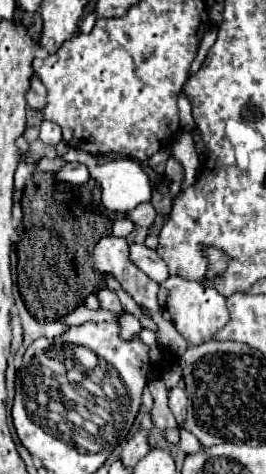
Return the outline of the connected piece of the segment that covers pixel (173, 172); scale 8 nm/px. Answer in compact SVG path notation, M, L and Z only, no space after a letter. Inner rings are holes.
M169 158L167 166L165 166L165 176L169 182L181 182L183 180L183 166L179 162L175 162L173 158Z

